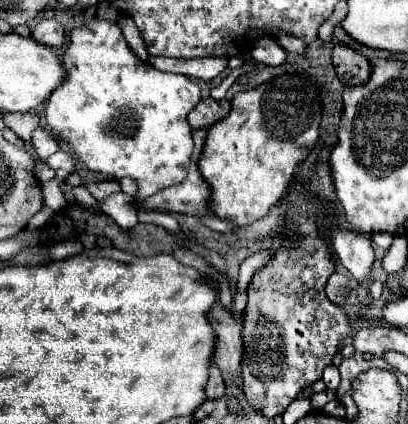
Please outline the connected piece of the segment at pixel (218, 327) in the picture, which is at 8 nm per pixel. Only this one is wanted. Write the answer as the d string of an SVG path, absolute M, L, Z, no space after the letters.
M219 301L211 305L211 309L207 311L207 319L217 335L213 349L213 363L223 371L231 373L241 371L241 351L243 351L241 323L235 321Z

